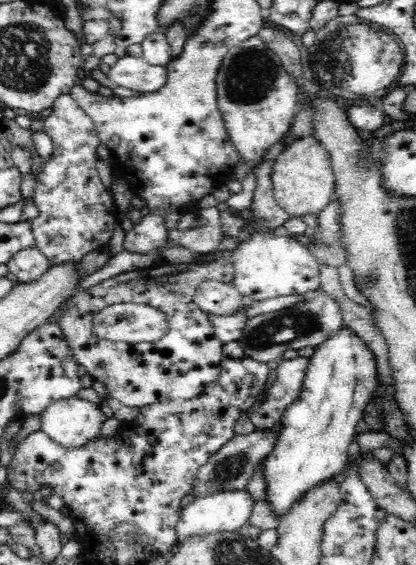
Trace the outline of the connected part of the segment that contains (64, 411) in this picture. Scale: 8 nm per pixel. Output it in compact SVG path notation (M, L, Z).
M76 396L54 401L40 415L40 431L46 433L46 436L57 442L58 445L65 446L66 448L80 448L101 438L100 431L107 420L102 406Z

